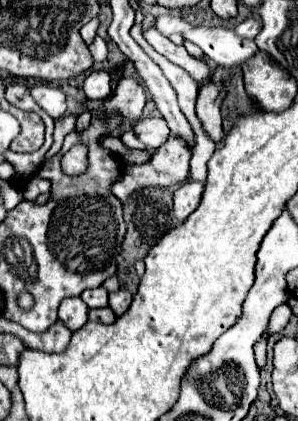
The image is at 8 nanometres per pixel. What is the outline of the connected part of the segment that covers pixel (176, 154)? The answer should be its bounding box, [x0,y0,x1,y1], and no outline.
[113,135,191,203]

